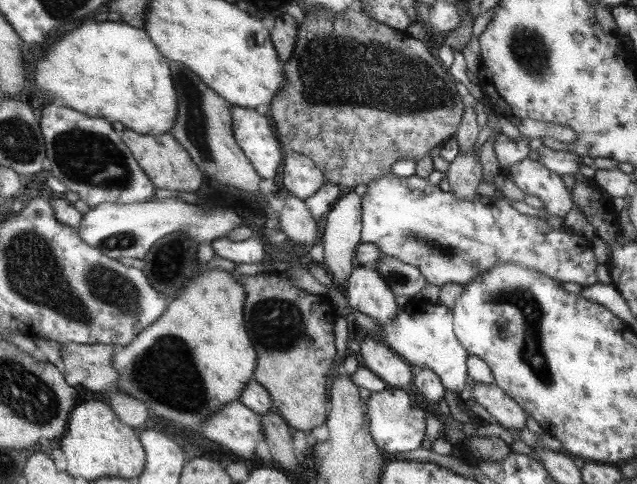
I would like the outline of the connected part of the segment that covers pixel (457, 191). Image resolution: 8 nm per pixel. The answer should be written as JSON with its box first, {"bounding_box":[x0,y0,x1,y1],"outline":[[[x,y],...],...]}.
{"bounding_box":[445,146,481,200],"outline":[[[472,146],[472,150],[469,153],[458,153],[454,160],[450,162],[449,168],[445,173],[445,180],[449,183],[450,193],[455,195],[456,199],[468,200],[468,198],[472,198],[476,194],[478,183],[481,182],[481,166],[474,159],[472,154],[473,149],[474,146]]]}

